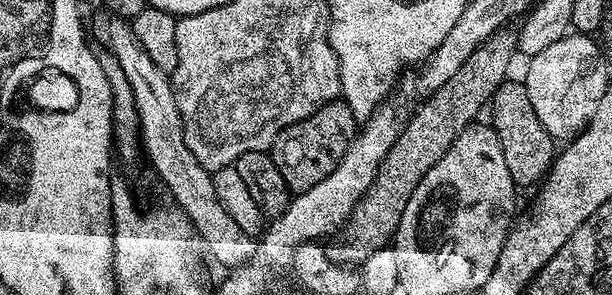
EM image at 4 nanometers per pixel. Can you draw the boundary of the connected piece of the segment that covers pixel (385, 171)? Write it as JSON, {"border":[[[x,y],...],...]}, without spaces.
{"border":[[[511,26],[499,27],[486,42],[474,49],[474,53],[470,53],[470,57],[466,57],[466,65],[462,65],[462,69],[458,69],[458,73],[454,73],[454,77],[450,77],[450,81],[446,81],[446,85],[442,85],[434,94],[423,100],[417,111],[411,112],[398,141],[394,141],[394,145],[390,147],[390,153],[386,153],[368,194],[354,208],[351,219],[340,228],[335,236],[336,244],[327,248],[331,259],[349,265],[363,265],[376,251],[385,250],[393,242],[394,232],[398,229],[398,221],[402,221],[402,213],[406,213],[406,201],[410,201],[414,189],[418,189],[418,181],[422,181],[422,177],[426,177],[426,173],[430,173],[430,169],[434,169],[434,165],[443,157],[446,149],[450,149],[450,145],[454,145],[456,138],[477,122],[476,114],[483,107],[485,110],[493,93],[509,78],[508,62],[514,57],[517,58],[518,55],[516,36],[517,32]]]}

